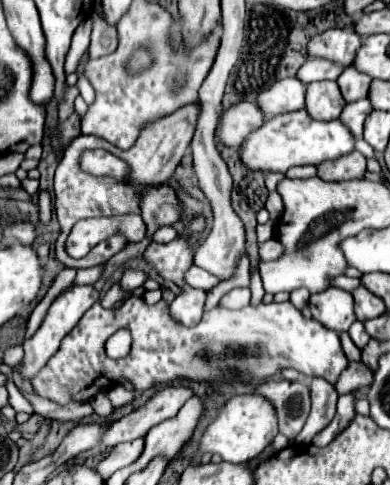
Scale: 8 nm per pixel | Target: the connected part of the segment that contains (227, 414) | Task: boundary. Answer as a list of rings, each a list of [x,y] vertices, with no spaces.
[[[240,394],[232,396],[218,412],[214,422],[204,430],[200,452],[220,454],[222,460],[232,464],[244,464],[256,458],[278,434],[278,418],[272,402],[260,394]]]

